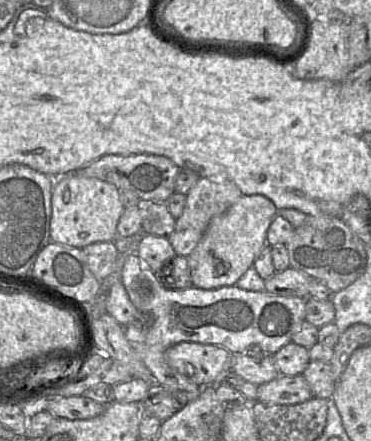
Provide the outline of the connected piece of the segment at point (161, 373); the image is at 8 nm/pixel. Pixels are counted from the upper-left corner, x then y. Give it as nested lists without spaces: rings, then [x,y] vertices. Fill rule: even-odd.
[[[137,254],[129,255],[121,272],[123,283],[133,305],[142,313],[153,316],[151,325],[124,326],[126,339],[140,356],[153,376],[153,382],[171,390],[182,407],[195,400],[202,388],[173,369],[165,360],[165,351],[180,342],[215,345],[231,354],[243,353],[258,345],[266,354],[275,354],[292,342],[292,336],[305,321],[306,299],[248,291],[236,285],[204,290],[191,286],[169,290],[163,287],[154,273]]]

